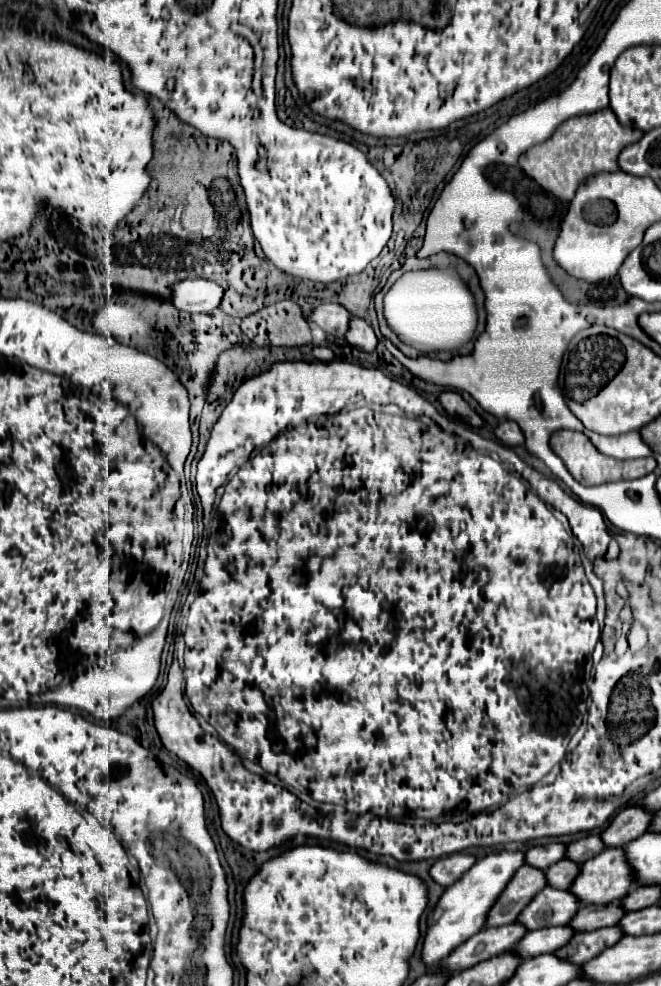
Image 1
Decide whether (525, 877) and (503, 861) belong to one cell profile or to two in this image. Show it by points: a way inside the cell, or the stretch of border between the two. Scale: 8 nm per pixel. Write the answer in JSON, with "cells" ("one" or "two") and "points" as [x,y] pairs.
{"cells":"two","points":[[493,903],[496,902],[501,891],[504,891],[509,879],[516,873],[516,870],[525,865]]}

